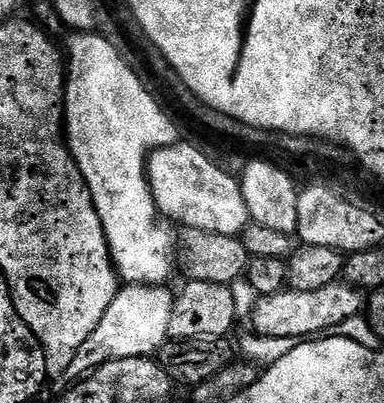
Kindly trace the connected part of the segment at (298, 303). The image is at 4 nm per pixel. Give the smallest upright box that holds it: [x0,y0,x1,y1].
[252,281,363,341]

